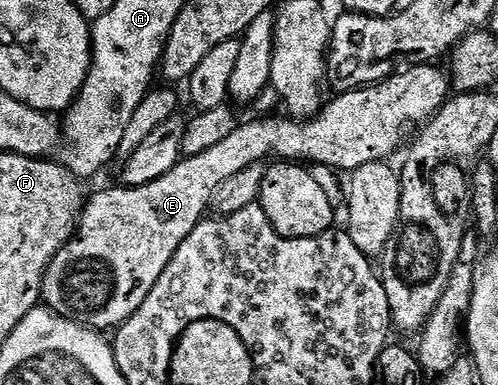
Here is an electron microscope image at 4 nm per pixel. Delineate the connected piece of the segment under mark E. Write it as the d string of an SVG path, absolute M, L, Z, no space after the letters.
M418 65L402 70L396 75L359 87L355 91L342 91L324 104L311 119L298 121L292 117L285 119L257 119L254 123L242 122L219 145L207 149L207 153L190 155L174 165L171 173L151 181L147 185L127 187L116 185L110 191L88 196L79 220L79 226L72 239L69 239L49 263L41 282L41 298L44 306L54 315L73 319L85 327L102 333L116 329L147 301L147 293L155 289L155 281L163 277L163 269L175 257L179 245L196 229L203 216L210 210L213 194L227 177L247 169L255 163L265 161L269 154L277 161L304 161L306 164L329 166L337 173L352 173L361 165L388 160L388 155L397 151L401 138L408 127L424 125L437 114L446 99L451 95L451 79L437 68L437 65Z

